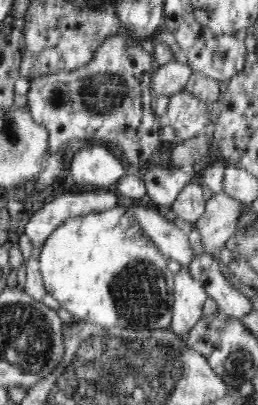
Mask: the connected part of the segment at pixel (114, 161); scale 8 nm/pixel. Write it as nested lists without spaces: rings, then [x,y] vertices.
[[[90,143],[88,147],[76,148],[69,161],[69,174],[78,184],[106,188],[134,171],[128,164],[124,166],[122,161],[114,151],[108,150],[107,145]]]

